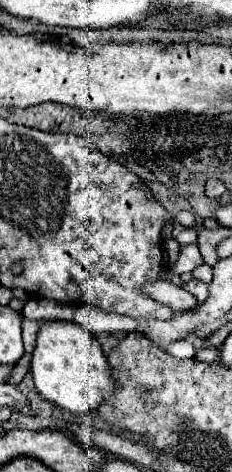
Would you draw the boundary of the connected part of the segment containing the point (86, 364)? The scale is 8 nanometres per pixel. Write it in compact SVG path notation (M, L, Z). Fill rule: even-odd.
M68 321L46 323L38 333L30 371L38 393L52 405L72 415L82 415L86 411L98 409L118 389L118 383L112 377L110 363L106 361L100 343L78 323Z

